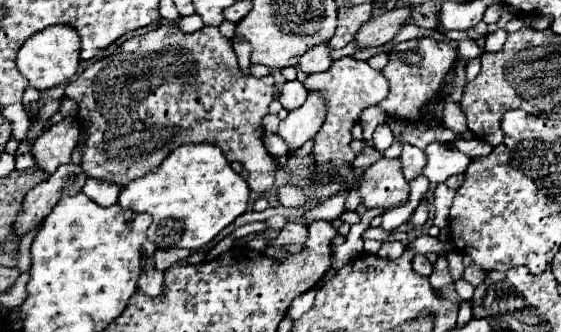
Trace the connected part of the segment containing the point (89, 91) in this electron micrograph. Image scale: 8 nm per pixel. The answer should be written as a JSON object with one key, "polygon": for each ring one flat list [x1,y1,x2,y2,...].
{"polygon":[[162,24,144,36,128,38,118,50,90,64,76,80,68,82,64,94,78,104,78,120,82,124,82,170,86,176,118,184,120,188,154,172,164,158,184,144,214,144,222,148,228,162,242,162,248,170,248,186,252,192,266,194,274,186,276,160,262,144,262,118,272,102,274,78,244,76,238,68,232,40,224,38,216,26,204,26,196,32,182,32,178,24]]}

